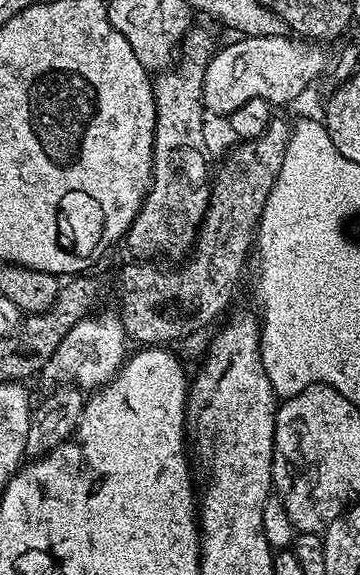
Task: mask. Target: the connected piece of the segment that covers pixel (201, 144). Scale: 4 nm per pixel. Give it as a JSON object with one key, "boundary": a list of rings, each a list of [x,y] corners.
{"boundary":[[[195,23],[181,40],[176,62],[178,68],[165,69],[153,79],[156,116],[151,182],[143,205],[124,238],[136,254],[152,254],[155,250],[166,250],[170,254],[187,253],[195,243],[211,200],[203,96],[206,66],[217,48],[215,30],[208,24]]]}

